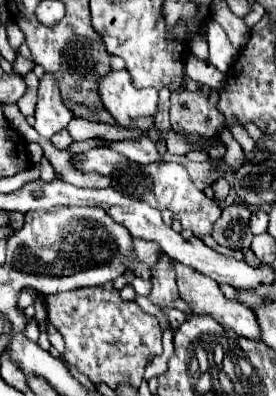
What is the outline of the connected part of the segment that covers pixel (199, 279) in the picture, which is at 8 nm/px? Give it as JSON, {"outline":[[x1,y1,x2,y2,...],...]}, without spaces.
{"outline":[[170,262,170,266,176,270,178,290,180,290,182,300,188,300,194,306,196,314,210,314,212,318,216,318,216,322,220,322,224,328,234,330,238,336,260,340,260,324,256,322,256,314,248,306,240,304,238,300,228,300,218,288,218,284,212,278,200,274,198,270,188,270,188,266,184,266,182,262]]}

